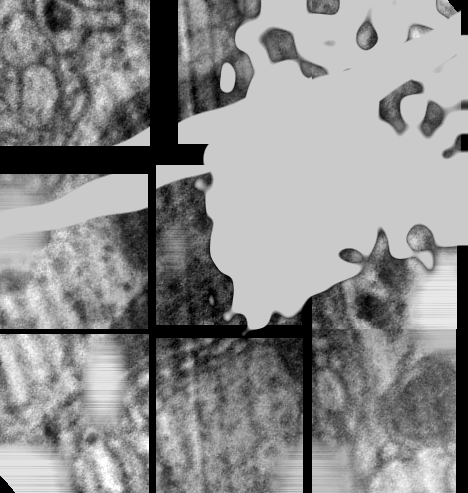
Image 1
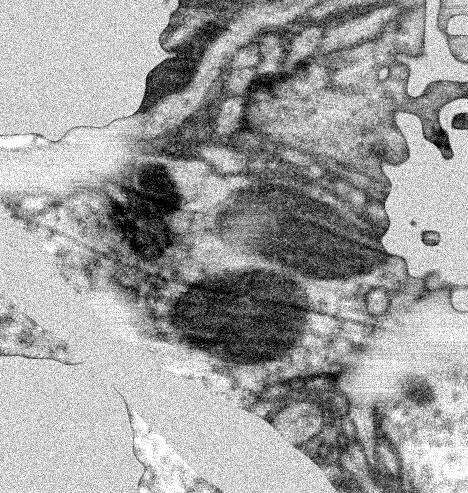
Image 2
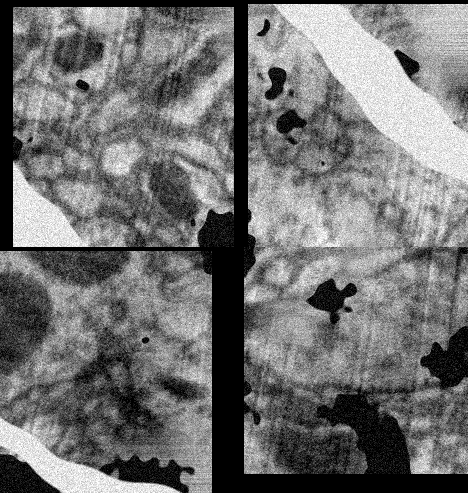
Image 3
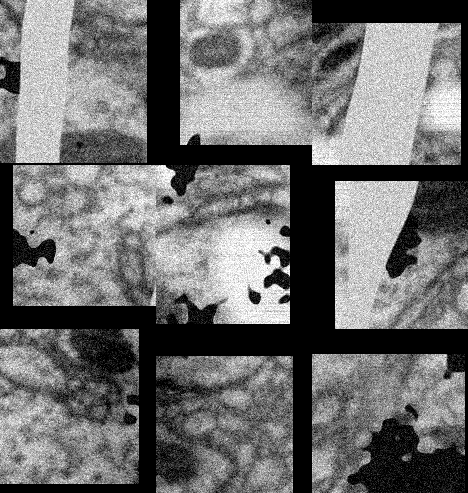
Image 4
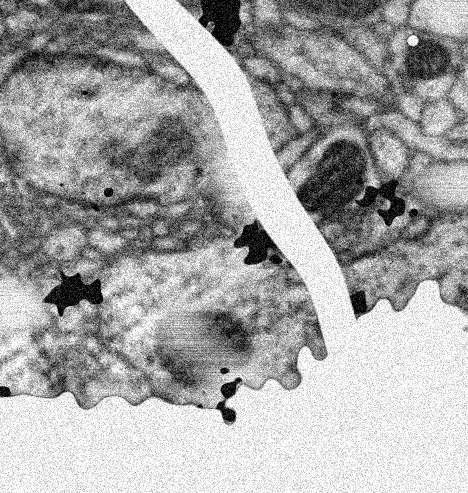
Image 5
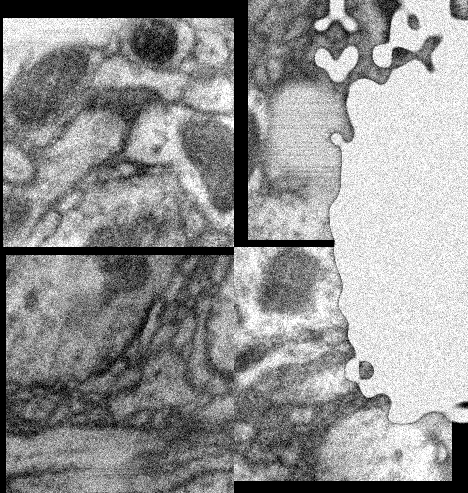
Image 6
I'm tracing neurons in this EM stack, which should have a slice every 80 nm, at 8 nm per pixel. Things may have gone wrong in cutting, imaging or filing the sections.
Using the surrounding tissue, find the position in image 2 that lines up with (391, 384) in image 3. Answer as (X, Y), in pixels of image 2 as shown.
(371, 168)

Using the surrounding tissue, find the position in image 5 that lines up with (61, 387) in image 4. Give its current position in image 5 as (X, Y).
(367, 232)

